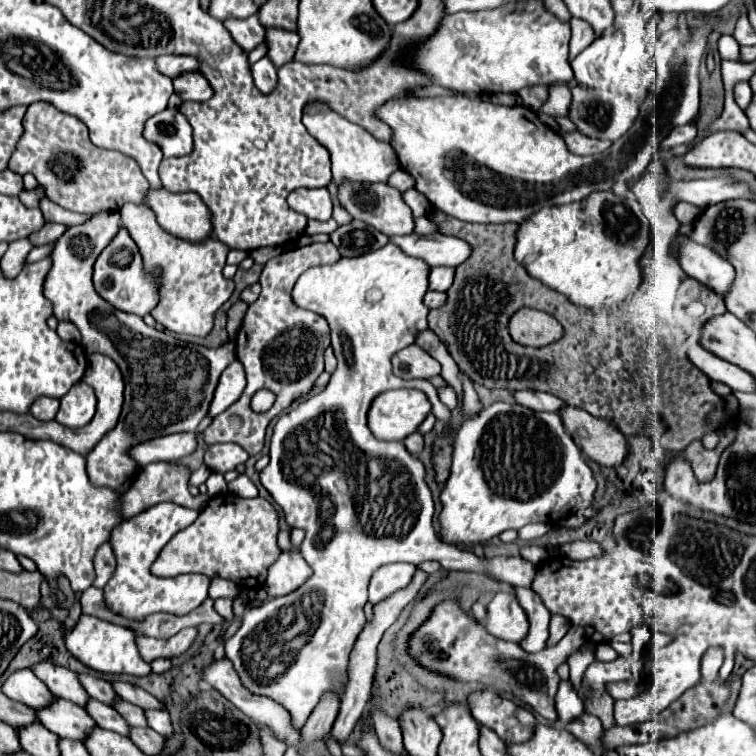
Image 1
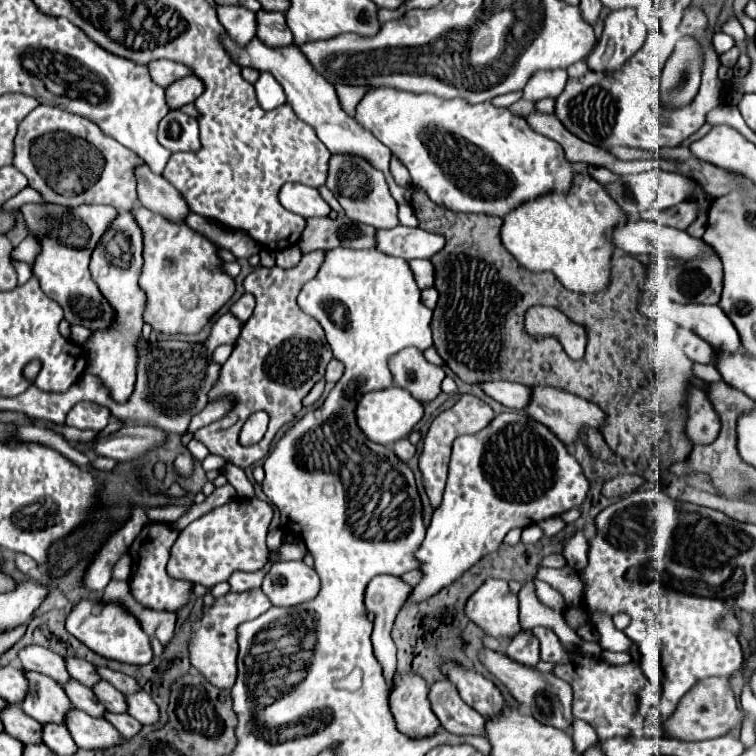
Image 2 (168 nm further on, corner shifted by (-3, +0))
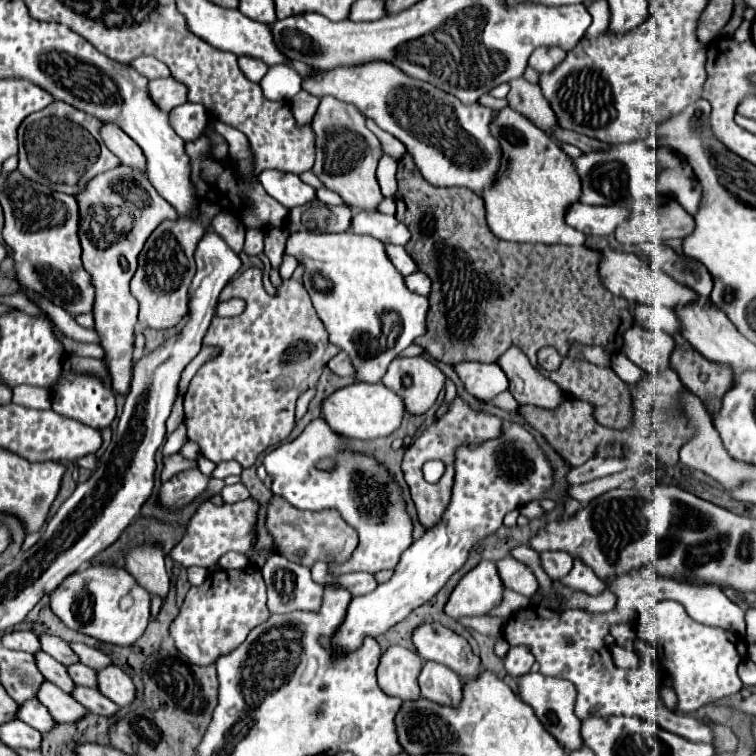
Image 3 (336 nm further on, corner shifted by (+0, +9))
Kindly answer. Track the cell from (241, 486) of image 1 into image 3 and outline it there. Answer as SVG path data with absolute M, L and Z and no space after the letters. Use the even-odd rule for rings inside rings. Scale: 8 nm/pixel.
M222 461L222 463L218 463L216 469L212 471L212 477L216 477L216 479L226 479L226 477L230 477L230 475L240 475L240 473L242 473L242 467L240 467L238 463L234 463L234 461Z

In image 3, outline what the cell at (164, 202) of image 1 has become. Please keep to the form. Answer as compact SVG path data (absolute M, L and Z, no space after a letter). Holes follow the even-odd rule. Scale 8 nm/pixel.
M102 123L102 139L106 147L120 159L120 163L146 171L146 159L144 159L142 149L118 125Z

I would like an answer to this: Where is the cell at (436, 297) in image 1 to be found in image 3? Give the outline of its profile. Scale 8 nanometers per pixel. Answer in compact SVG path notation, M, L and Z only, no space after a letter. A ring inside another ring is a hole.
M416 271L406 277L406 287L410 287L410 291L414 291L418 295L428 295L430 293L430 279L428 279L428 275L422 275L420 271Z

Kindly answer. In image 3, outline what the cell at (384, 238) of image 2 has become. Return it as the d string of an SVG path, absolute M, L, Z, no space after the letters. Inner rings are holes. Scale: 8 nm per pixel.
M354 211L354 223L350 225L350 231L394 245L406 245L410 241L410 231L394 215L384 215L378 211Z

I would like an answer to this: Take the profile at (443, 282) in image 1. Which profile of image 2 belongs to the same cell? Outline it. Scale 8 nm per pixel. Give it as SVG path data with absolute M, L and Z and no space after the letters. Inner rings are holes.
M409 260L419 290L433 286L433 262L431 260Z

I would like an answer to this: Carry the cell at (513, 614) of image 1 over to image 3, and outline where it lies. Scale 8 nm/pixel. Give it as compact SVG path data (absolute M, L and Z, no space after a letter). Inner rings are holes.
M480 561L472 571L468 571L446 601L446 615L452 619L486 615L490 609L502 601L502 581L498 569L492 561Z

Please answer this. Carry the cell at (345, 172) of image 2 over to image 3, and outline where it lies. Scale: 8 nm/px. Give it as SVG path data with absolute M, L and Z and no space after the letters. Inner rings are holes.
M322 97L310 127L316 135L314 175L324 183L324 187L338 193L354 209L376 211L376 205L384 199L376 181L376 165L384 151L378 137L366 127L366 117L350 103Z

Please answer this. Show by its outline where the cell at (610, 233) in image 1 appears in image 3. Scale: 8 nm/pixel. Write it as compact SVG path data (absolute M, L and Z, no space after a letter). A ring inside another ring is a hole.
M502 107L496 111L494 119L490 121L490 133L500 143L500 151L504 155L504 165L498 171L492 185L480 195L486 209L486 221L490 231L504 241L514 243L544 243L544 245L584 245L586 235L580 231L568 227L564 223L564 215L570 203L578 201L580 197L580 179L578 173L570 161L570 157L542 131L538 129L530 119L526 119L522 113L514 111L512 107Z

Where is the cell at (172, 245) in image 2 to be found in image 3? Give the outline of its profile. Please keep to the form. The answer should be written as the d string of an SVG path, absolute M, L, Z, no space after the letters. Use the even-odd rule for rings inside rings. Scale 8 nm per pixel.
M204 201L202 217L190 219L190 221L182 219L182 217L176 221L164 221L148 237L148 241L138 257L138 269L130 281L130 291L136 297L136 301L140 303L138 321L144 327L170 329L188 313L188 287L190 287L190 281L196 271L194 251L218 211L220 211L218 205Z

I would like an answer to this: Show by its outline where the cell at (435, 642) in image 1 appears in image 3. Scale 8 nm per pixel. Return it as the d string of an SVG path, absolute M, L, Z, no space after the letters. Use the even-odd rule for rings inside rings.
M528 673L518 679L518 685L520 685L520 697L534 709L544 729L562 743L566 753L578 751L582 747L582 739L580 739L580 719L574 715L576 689L572 687L572 683L558 677L544 677L542 673Z

